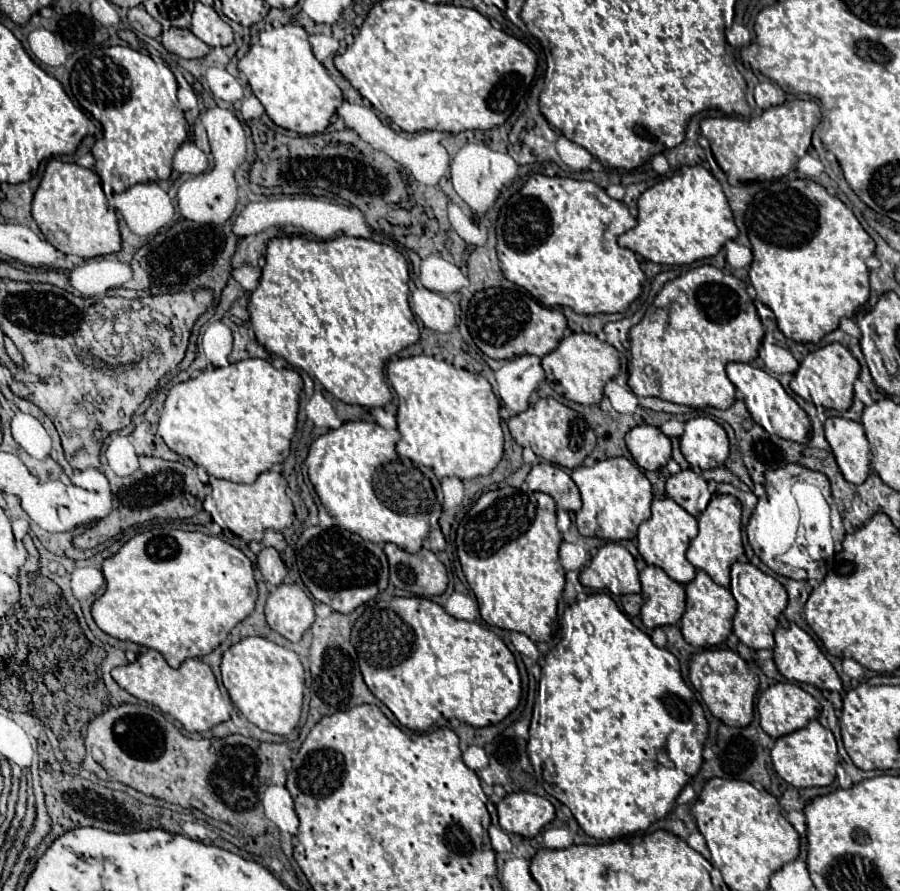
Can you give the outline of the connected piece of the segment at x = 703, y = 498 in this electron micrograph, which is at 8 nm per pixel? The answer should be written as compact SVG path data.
M682 470L678 474L672 474L666 482L666 494L694 518L698 518L704 512L712 496L706 480L694 474L692 470Z

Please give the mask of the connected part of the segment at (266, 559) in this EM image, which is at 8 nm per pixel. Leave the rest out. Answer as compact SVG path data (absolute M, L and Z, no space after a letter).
M264 548L258 554L258 568L260 568L264 580L272 586L280 586L288 574L288 570L280 558L280 552L276 548Z

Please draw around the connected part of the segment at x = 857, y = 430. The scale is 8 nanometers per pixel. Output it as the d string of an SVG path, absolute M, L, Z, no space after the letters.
M834 416L824 422L824 430L844 478L852 484L862 484L870 474L872 460L870 444L862 424Z

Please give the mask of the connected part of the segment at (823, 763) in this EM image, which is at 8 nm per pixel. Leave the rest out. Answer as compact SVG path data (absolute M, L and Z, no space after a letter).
M818 720L808 722L808 726L780 736L772 748L772 764L780 778L796 788L810 788L810 786L830 786L836 778L838 766L838 750L834 734L824 728Z

